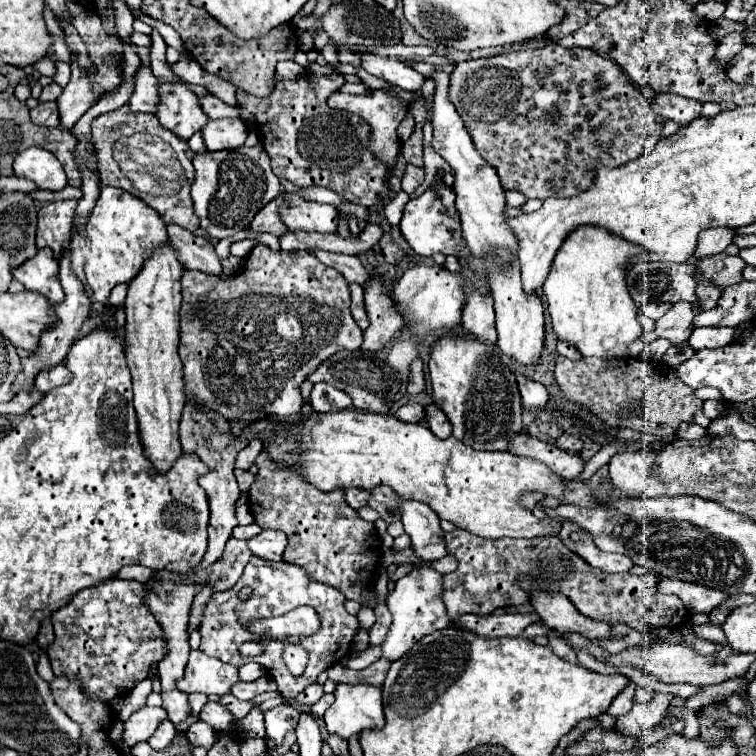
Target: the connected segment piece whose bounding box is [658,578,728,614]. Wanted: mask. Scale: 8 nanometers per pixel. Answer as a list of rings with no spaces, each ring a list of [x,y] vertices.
[[[660,578],[658,592],[678,596],[694,614],[700,614],[700,612],[710,614],[720,602],[728,598],[724,592],[718,592],[716,588],[706,588],[706,586],[684,582],[678,578]]]

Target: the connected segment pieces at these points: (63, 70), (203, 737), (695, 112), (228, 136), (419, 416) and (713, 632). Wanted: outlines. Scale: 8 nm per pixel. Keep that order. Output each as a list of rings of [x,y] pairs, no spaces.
[[[56,62],[56,76],[54,76],[54,82],[60,84],[62,88],[68,84],[68,78],[70,78],[70,64],[66,62]]]
[[[198,720],[198,722],[194,722],[194,724],[186,730],[186,738],[188,738],[188,742],[190,742],[192,746],[210,748],[210,746],[216,742],[218,732],[216,732],[210,724]]]
[[[656,96],[652,110],[664,120],[672,120],[678,126],[688,126],[694,118],[700,116],[702,104],[696,100],[686,100],[684,96]]]
[[[240,118],[210,120],[202,128],[202,136],[208,150],[234,150],[246,142],[248,126]]]
[[[408,402],[408,404],[404,404],[402,408],[398,408],[398,410],[394,412],[394,416],[396,416],[398,420],[402,420],[402,422],[418,424],[418,422],[424,420],[424,406],[414,404],[414,402]]]
[[[704,624],[704,626],[694,626],[694,632],[696,636],[704,638],[704,640],[710,640],[714,644],[720,644],[720,646],[726,646],[726,636],[722,632],[720,626],[716,624]]]

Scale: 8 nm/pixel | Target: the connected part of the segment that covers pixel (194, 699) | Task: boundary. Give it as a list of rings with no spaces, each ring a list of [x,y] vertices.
[[[190,694],[188,696],[188,704],[190,704],[190,716],[198,716],[202,706],[208,702],[208,696],[202,694]]]

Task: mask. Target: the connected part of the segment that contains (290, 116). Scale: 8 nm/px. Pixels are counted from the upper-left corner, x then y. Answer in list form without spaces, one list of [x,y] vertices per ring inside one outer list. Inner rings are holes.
[[[304,74],[300,78],[276,78],[274,90],[266,98],[256,98],[236,90],[238,104],[256,118],[262,148],[270,158],[272,172],[290,180],[298,188],[324,186],[352,204],[376,208],[388,198],[388,168],[374,160],[368,150],[368,124],[358,116],[328,108],[326,100],[344,84],[342,74]]]

